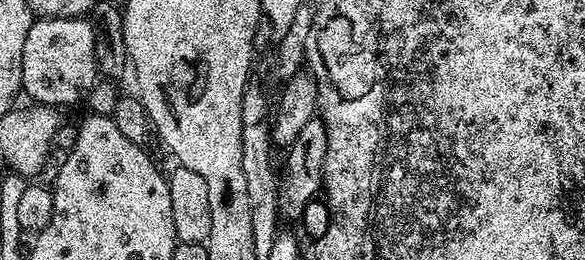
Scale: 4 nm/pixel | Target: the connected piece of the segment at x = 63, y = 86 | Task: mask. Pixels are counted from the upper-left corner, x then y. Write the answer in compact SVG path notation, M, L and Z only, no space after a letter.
M87 17L34 20L25 40L22 90L31 101L39 105L50 105L64 109L70 103L86 96L95 88L100 78L99 61L95 58L95 37L97 31L92 20Z

